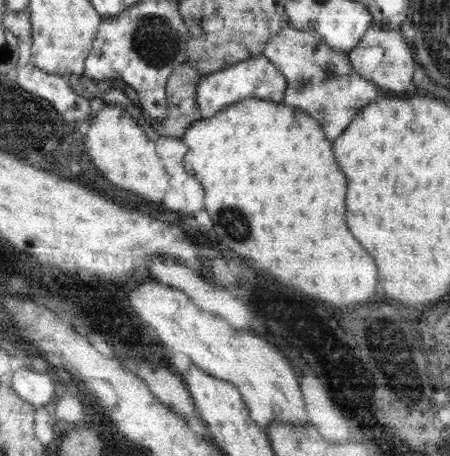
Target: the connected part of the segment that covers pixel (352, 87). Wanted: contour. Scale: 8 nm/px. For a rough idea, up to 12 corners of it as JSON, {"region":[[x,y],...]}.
{"region":[[292,25],[263,56],[283,102],[331,142],[381,94],[348,53]]}

